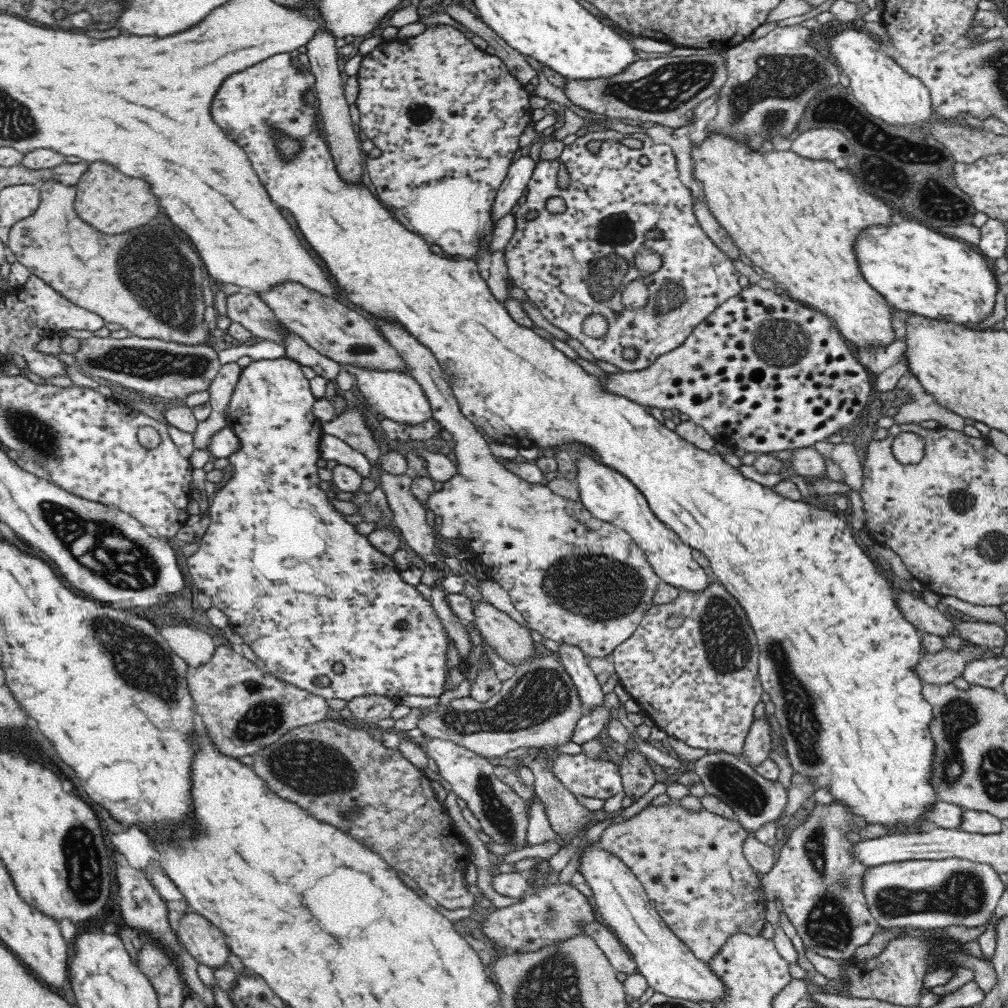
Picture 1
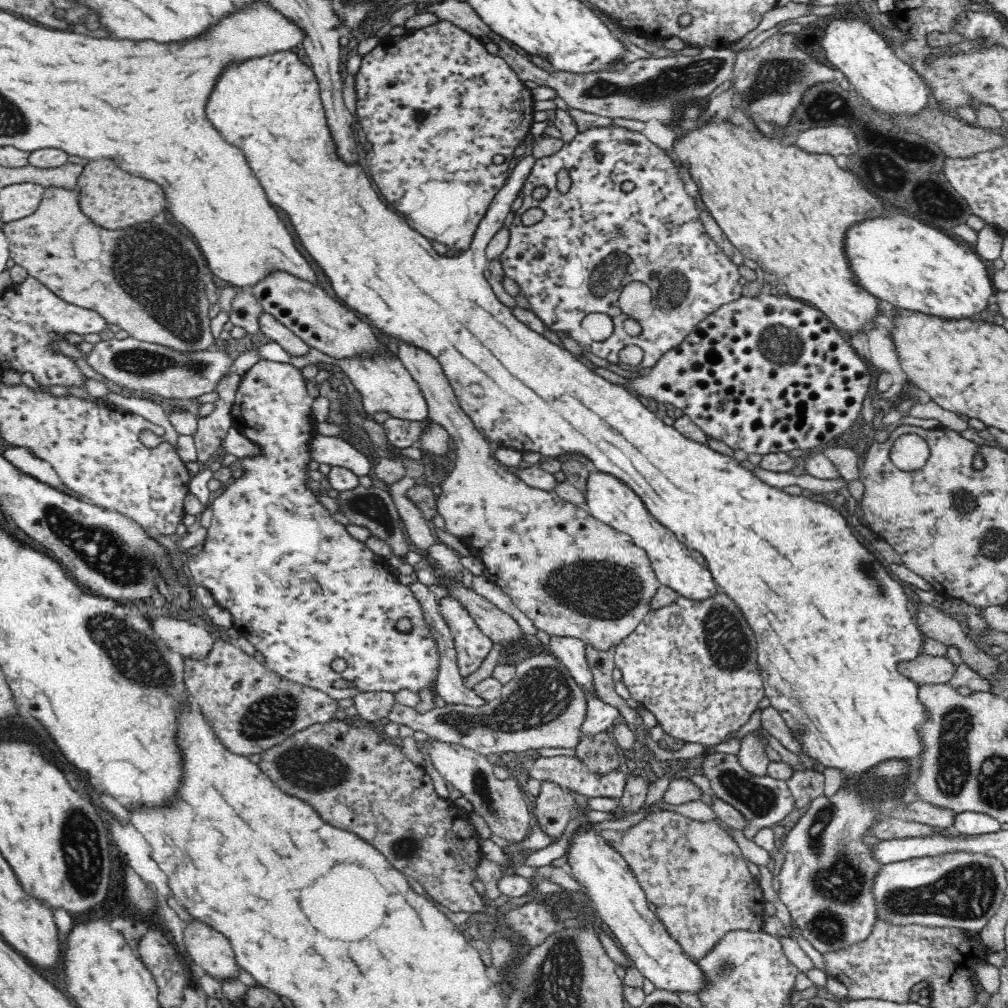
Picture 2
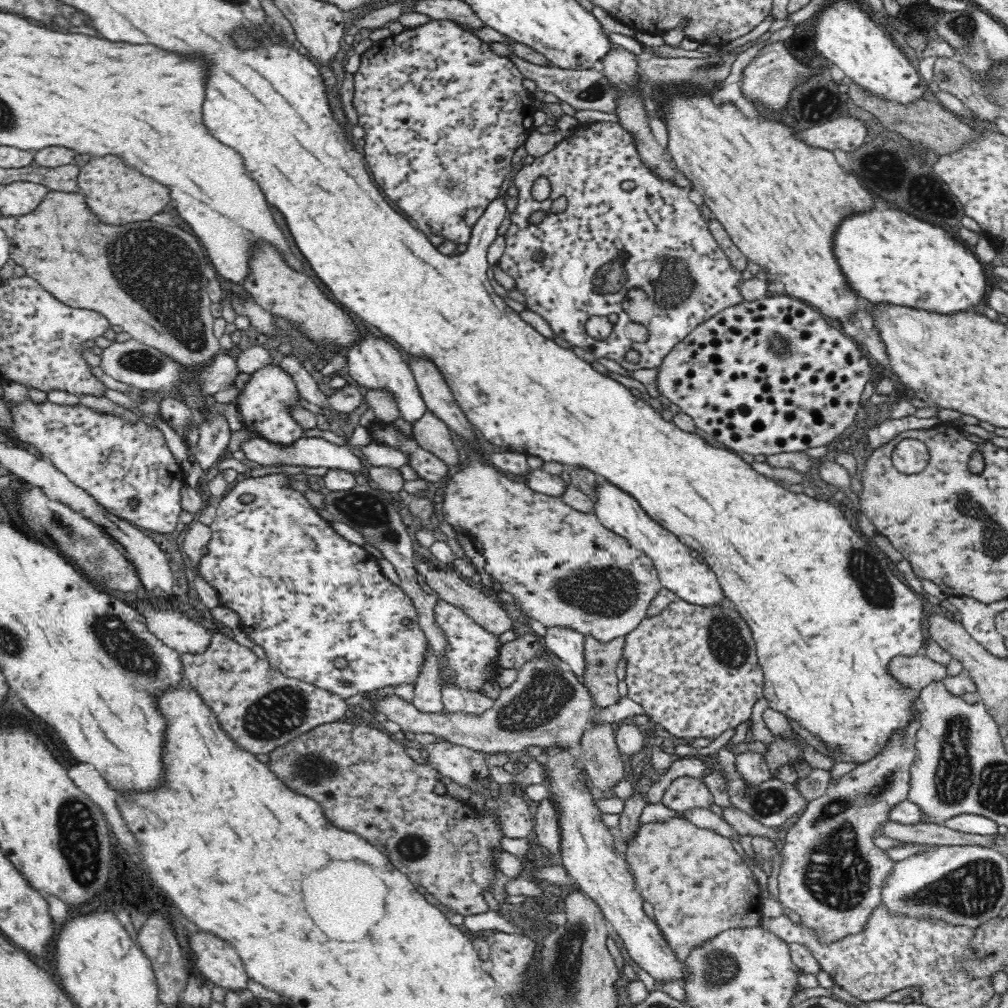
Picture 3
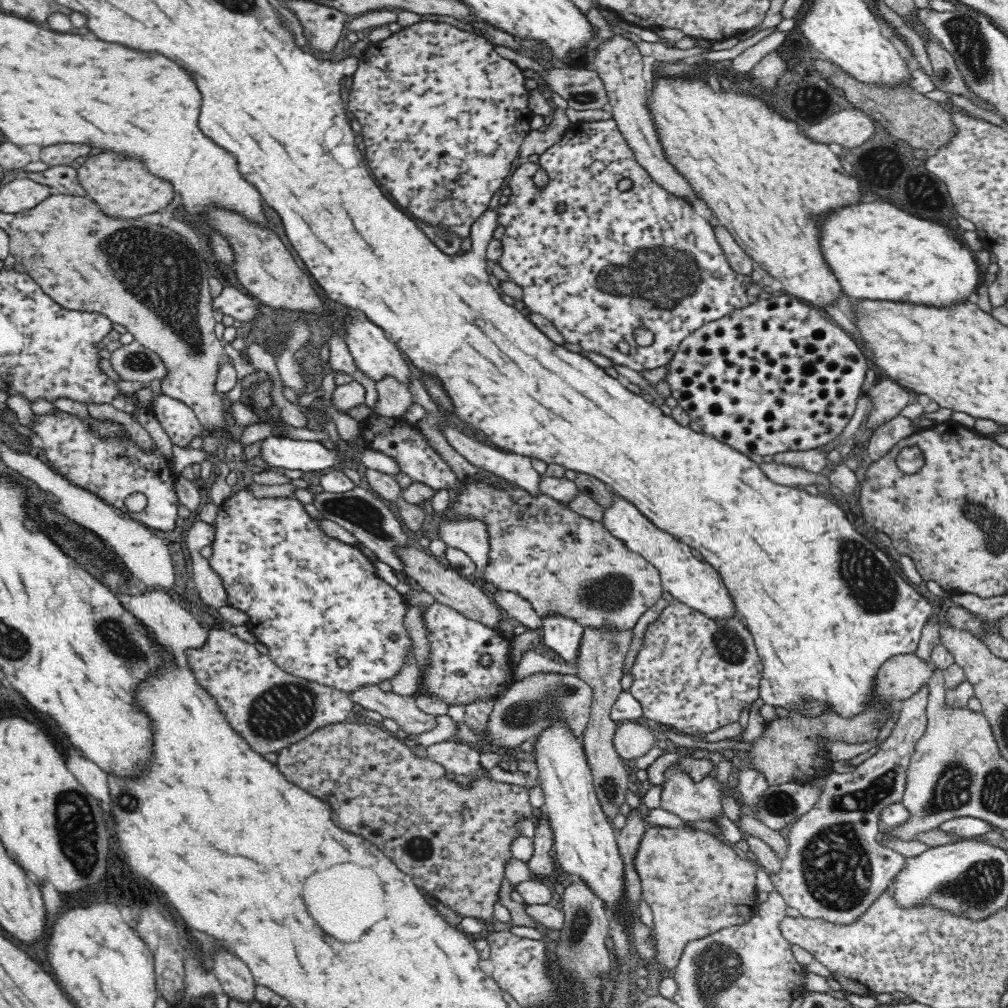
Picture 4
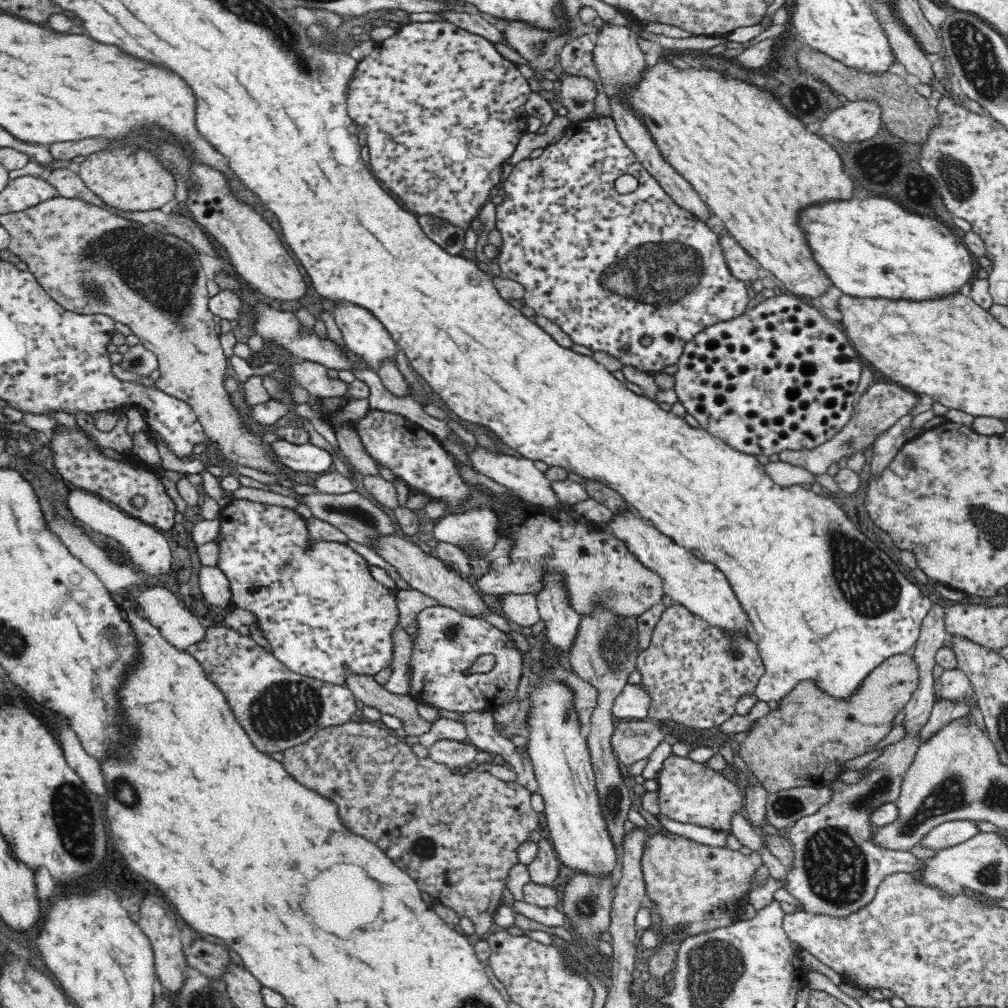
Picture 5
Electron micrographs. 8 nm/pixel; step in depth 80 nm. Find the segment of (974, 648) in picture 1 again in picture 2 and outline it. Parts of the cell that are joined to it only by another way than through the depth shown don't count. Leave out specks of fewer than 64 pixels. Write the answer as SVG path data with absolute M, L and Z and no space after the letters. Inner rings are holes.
M922 652L913 661L898 664L898 670L921 687L927 684L946 684L956 674L954 664L946 654L932 656Z

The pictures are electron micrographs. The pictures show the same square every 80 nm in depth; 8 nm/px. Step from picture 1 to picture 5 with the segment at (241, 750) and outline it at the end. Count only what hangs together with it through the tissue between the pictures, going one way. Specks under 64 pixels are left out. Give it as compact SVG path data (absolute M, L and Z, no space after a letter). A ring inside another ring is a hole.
M230 627L208 628L204 640L188 646L185 651L200 663L204 675L220 689L220 694L224 695L226 703L230 705L234 718L246 730L252 744L260 752L267 754L282 752L286 748L302 744L322 728L348 722L356 712L356 697L347 686L327 683L290 671L282 662L274 658L271 651L258 645L250 635L243 636Z

